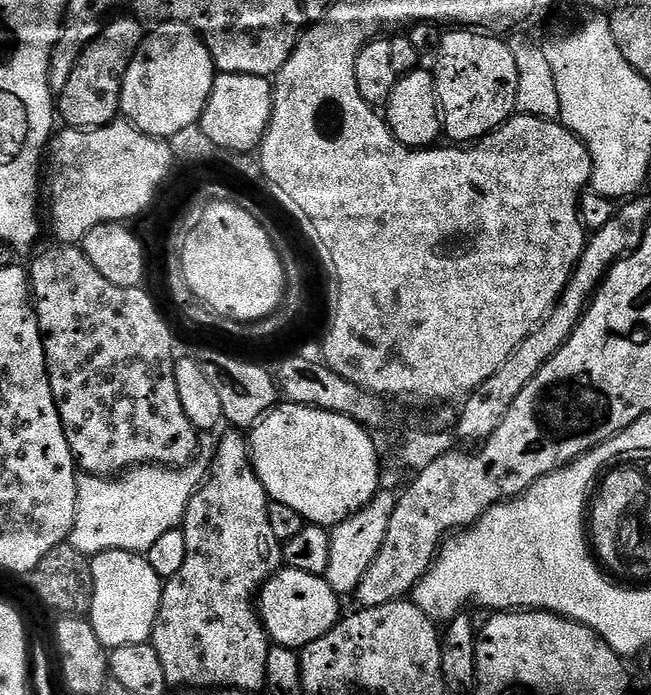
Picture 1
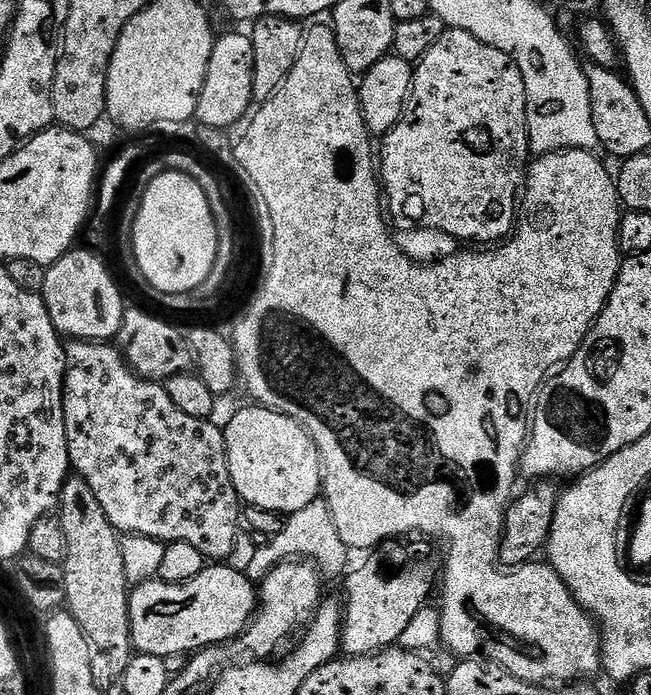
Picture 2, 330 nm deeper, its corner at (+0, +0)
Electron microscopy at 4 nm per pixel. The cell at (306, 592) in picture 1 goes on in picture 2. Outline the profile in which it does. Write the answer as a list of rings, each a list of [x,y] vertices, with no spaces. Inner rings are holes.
[[[224,562],[215,566],[205,566],[198,578],[190,578],[185,584],[168,584],[165,580],[153,578],[145,584],[137,584],[128,597],[130,626],[132,627],[132,646],[137,653],[149,652],[155,656],[173,658],[179,652],[195,654],[202,648],[224,646],[243,636],[245,628],[252,622],[258,611],[258,588],[243,571],[227,568]]]

